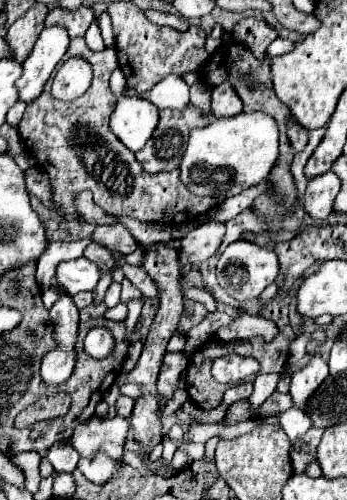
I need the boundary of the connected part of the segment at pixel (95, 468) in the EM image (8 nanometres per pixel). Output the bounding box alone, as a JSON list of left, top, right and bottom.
[79,452,121,484]

